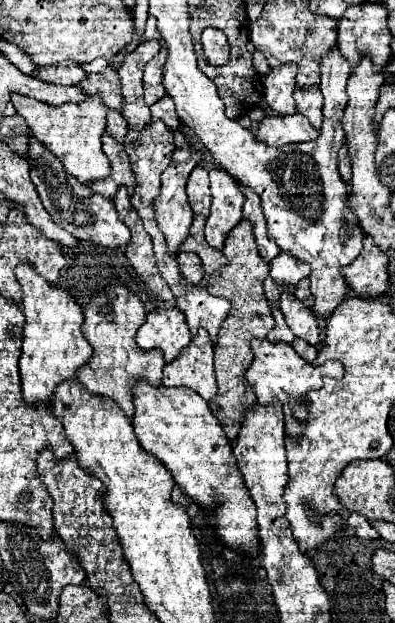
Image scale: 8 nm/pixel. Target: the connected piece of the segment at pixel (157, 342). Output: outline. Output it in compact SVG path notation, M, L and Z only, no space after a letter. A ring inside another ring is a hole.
M178 308L154 310L136 334L136 342L142 350L158 348L164 352L166 362L176 360L180 350L192 340L186 320Z

